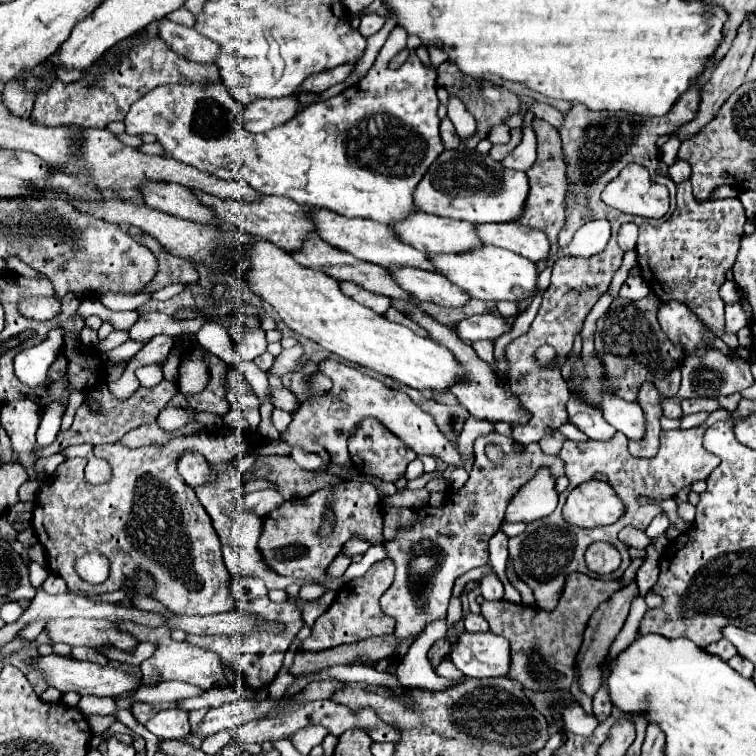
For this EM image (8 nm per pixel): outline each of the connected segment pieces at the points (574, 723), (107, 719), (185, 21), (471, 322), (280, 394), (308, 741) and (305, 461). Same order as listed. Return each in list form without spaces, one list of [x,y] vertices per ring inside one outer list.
[[[570,703],[564,709],[562,723],[564,723],[566,731],[570,731],[572,735],[582,735],[582,737],[590,737],[594,733],[594,729],[598,727],[596,717],[588,715],[578,703]]]
[[[90,715],[88,717],[88,725],[92,733],[104,733],[114,721],[116,721],[114,715]]]
[[[184,7],[172,11],[172,13],[168,15],[168,19],[174,21],[174,23],[180,23],[180,25],[184,25],[184,27],[186,27],[186,25],[188,25],[188,27],[194,27],[194,23],[196,23],[194,15],[192,15],[188,9],[184,9]]]
[[[472,315],[456,325],[456,333],[460,335],[460,339],[468,339],[468,341],[496,339],[506,331],[510,331],[510,327],[506,325],[504,317],[496,317],[496,315]]]
[[[272,387],[272,403],[278,407],[278,409],[284,409],[288,413],[296,413],[300,409],[300,403],[296,399],[296,395],[288,389],[288,387],[280,387],[280,389],[274,389]]]
[[[304,727],[294,737],[300,739],[298,747],[316,747],[322,743],[324,735],[328,735],[328,731],[324,727]]]
[[[292,447],[290,455],[296,463],[300,463],[302,469],[308,469],[308,471],[324,471],[324,469],[332,467],[332,463],[326,463],[324,459],[316,457],[316,453],[308,453],[302,447]]]

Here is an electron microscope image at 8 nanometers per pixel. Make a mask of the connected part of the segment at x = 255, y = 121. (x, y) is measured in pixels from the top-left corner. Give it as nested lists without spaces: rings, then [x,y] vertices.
[[[296,95],[280,97],[280,99],[256,99],[254,103],[246,105],[242,111],[244,129],[252,133],[264,133],[278,125],[288,123],[298,113],[298,99]]]

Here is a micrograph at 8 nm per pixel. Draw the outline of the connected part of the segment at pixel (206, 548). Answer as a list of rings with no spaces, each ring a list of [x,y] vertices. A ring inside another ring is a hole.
[[[220,431],[216,435],[200,433],[194,437],[184,439],[172,439],[164,447],[126,447],[122,443],[108,443],[108,445],[96,445],[94,455],[102,457],[112,467],[112,479],[104,485],[90,485],[84,479],[84,467],[88,463],[86,457],[74,457],[66,459],[56,467],[56,471],[44,481],[44,489],[40,487],[36,505],[32,511],[32,527],[38,535],[38,541],[42,537],[42,545],[46,549],[48,557],[48,569],[54,575],[60,575],[68,583],[68,593],[82,593],[82,595],[94,595],[94,593],[106,593],[106,591],[118,591],[122,583],[136,573],[136,569],[148,569],[154,575],[156,589],[152,593],[154,599],[164,603],[170,611],[178,615],[210,615],[210,613],[226,613],[234,611],[236,603],[230,593],[230,571],[222,559],[220,551],[220,539],[212,527],[210,515],[204,511],[202,503],[196,499],[196,493],[192,487],[188,487],[178,473],[178,459],[184,453],[200,453],[210,465],[228,463],[236,457],[244,457],[249,454],[249,448],[254,443],[261,441],[258,432],[249,436],[244,433],[226,433]],[[86,553],[100,553],[110,559],[110,575],[104,583],[92,585],[86,583],[74,569],[74,563],[78,557]]]

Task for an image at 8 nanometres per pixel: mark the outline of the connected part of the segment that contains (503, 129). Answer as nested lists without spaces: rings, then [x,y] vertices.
[[[494,125],[490,131],[488,131],[488,141],[490,143],[506,143],[508,141],[508,131],[510,131],[510,127],[506,127],[506,125]]]

